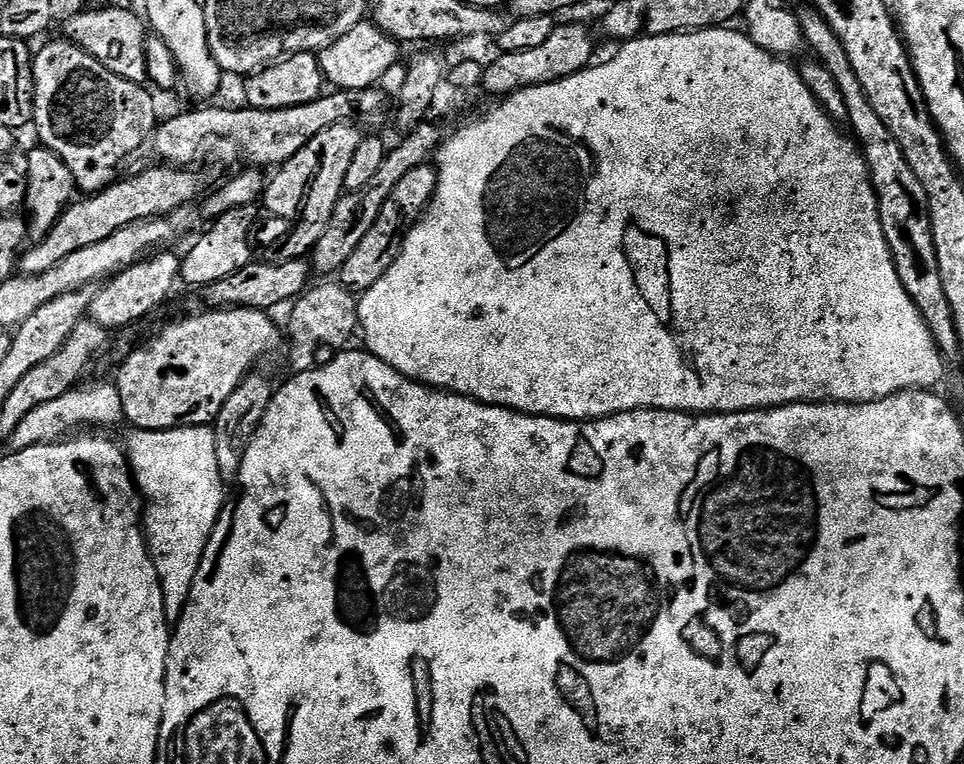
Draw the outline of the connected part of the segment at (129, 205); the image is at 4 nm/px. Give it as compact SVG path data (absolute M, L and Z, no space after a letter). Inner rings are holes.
M175 166L156 167L160 168L148 168L145 172L138 173L137 176L128 176L125 180L123 178L117 179L100 192L85 195L83 198L80 198L84 200L77 199L69 204L51 230L39 242L33 243L31 245L32 249L29 247L19 257L18 264L22 269L23 275L37 276L42 274L46 270L58 266L58 262L62 262L62 258L70 258L70 254L74 254L74 250L83 250L86 246L94 246L94 242L103 242L106 238L110 238L110 234L118 234L118 230L122 230L122 226L130 226L143 220L163 218L172 215L173 212L187 209L187 204L194 203L203 194L204 176L200 173L200 170L177 168Z

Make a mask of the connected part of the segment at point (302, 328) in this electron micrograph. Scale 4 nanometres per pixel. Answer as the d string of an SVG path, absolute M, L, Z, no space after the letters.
M339 282L309 287L303 296L291 305L292 321L286 324L286 336L292 339L293 373L311 372L317 363L320 348L340 350L352 335L357 335L360 323L360 305L352 289Z

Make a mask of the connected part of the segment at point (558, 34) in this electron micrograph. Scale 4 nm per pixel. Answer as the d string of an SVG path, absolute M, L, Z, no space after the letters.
M561 23L550 34L550 39L538 50L522 50L497 55L497 60L484 70L483 91L488 91L495 98L507 98L513 92L521 92L524 88L533 88L539 84L549 84L555 80L564 80L581 72L593 63L592 36L580 24Z

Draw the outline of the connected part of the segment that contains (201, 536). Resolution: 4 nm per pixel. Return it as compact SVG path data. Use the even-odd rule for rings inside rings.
M208 426L157 432L138 428L129 433L126 455L136 487L146 501L148 550L164 591L166 618L175 622L190 598L196 571L204 551L213 543L212 531L224 508L226 483L219 476L215 434Z

